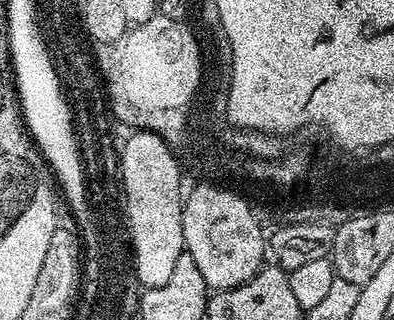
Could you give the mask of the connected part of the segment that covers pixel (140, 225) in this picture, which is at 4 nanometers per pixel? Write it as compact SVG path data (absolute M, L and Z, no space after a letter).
M133 130L119 148L118 169L123 176L130 175L123 204L128 213L128 230L132 233L137 280L144 287L166 285L174 264L184 252L181 164L162 136L152 131Z

